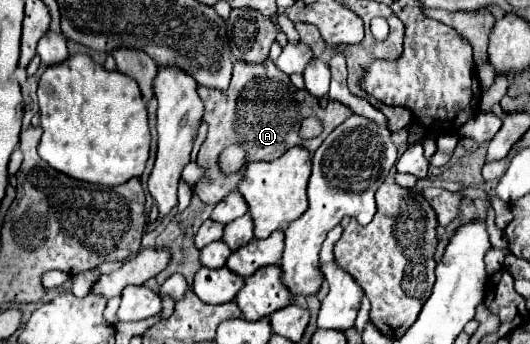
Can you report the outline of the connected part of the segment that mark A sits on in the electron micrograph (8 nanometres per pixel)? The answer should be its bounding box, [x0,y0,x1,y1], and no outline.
[195,57,353,205]

